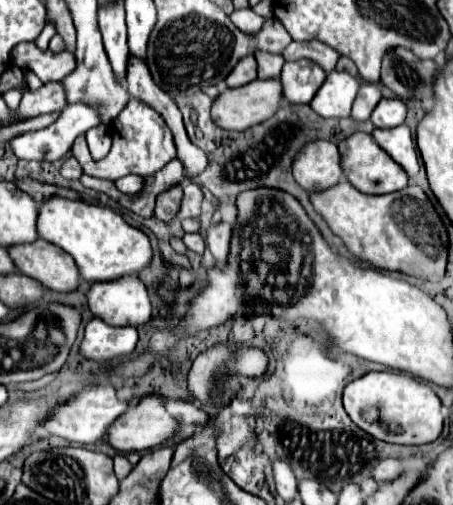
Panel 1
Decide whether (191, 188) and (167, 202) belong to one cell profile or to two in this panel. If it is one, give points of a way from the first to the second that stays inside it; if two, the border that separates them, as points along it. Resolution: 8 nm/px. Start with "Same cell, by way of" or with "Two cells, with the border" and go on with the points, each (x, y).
Two cells, with the border (176, 217), (183, 197), (183, 186)

